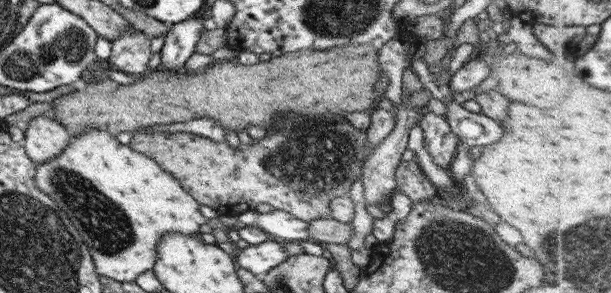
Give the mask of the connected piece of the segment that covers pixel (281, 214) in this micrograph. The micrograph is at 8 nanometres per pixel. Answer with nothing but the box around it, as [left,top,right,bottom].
[236,209,312,241]

